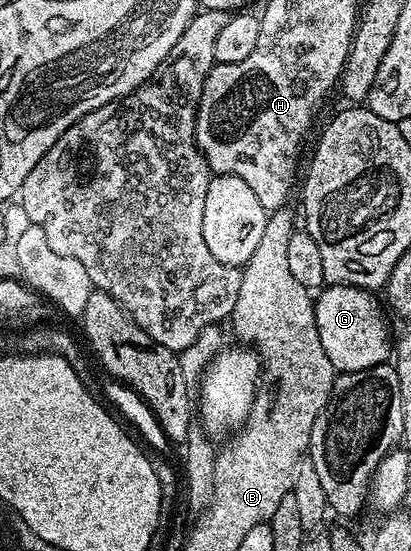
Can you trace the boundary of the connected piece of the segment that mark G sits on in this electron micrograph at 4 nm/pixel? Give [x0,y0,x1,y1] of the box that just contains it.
[314,285,393,373]

